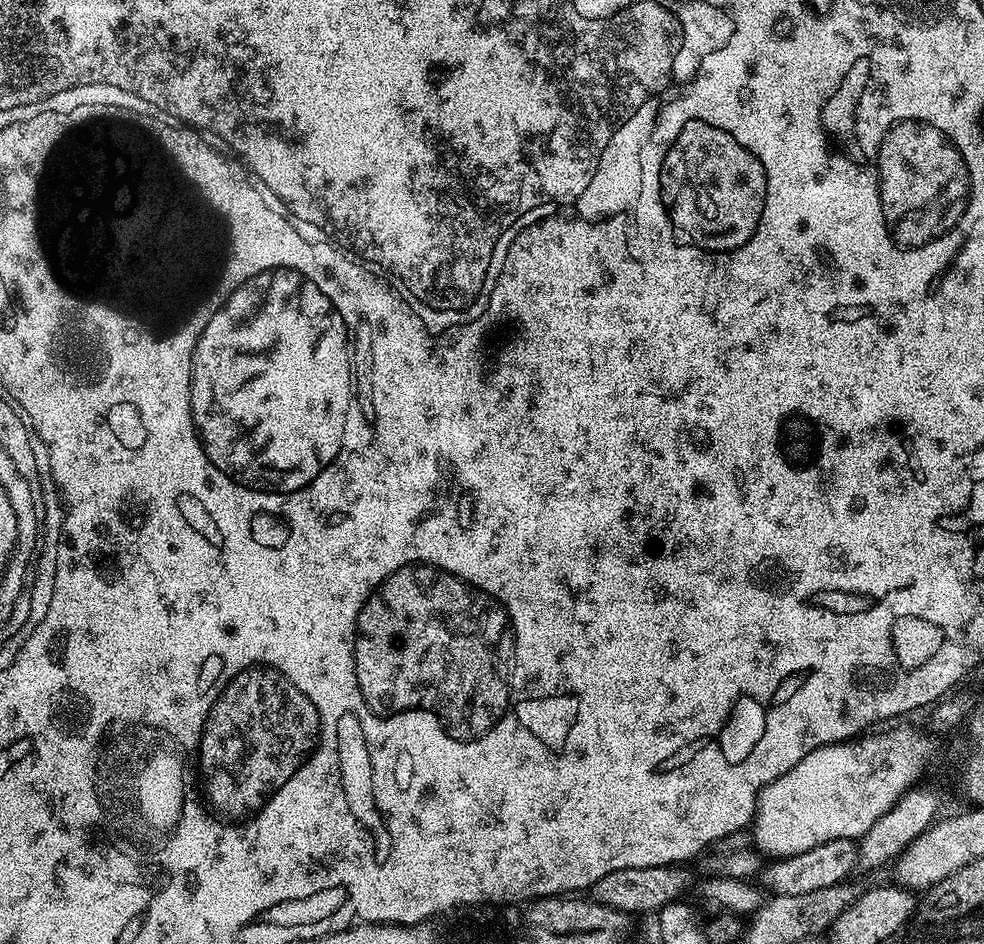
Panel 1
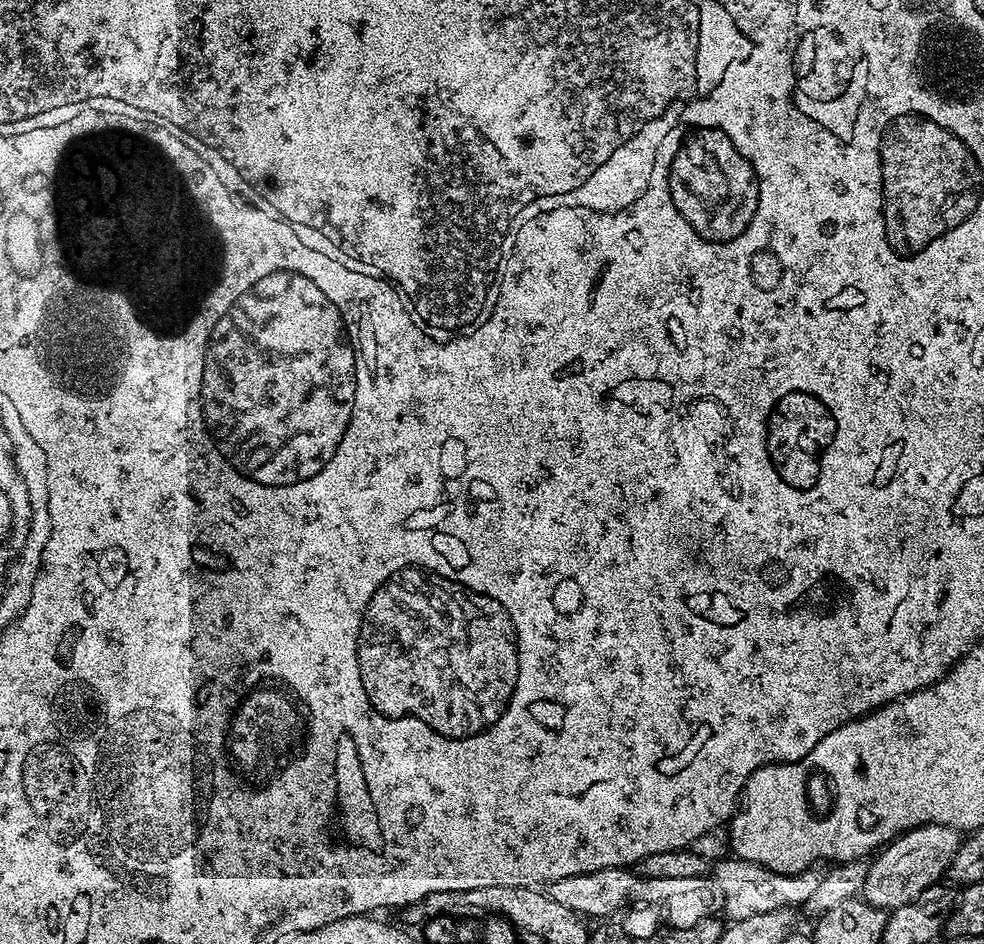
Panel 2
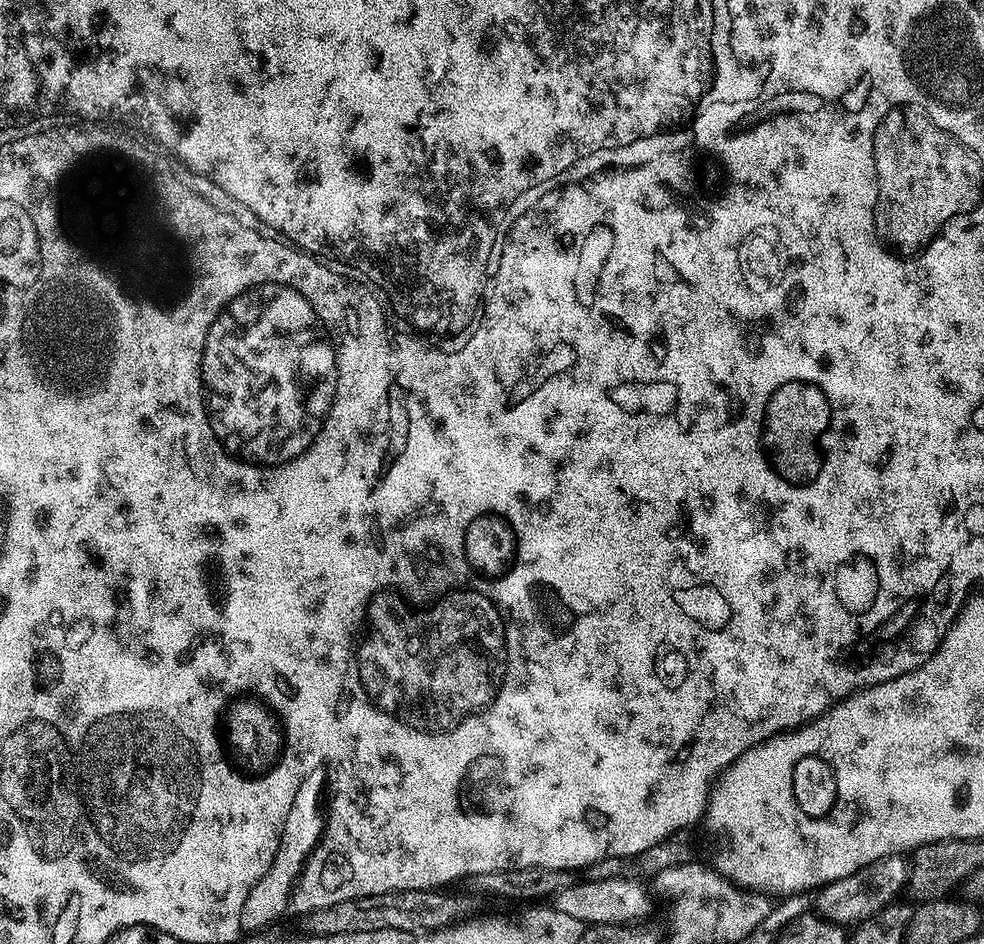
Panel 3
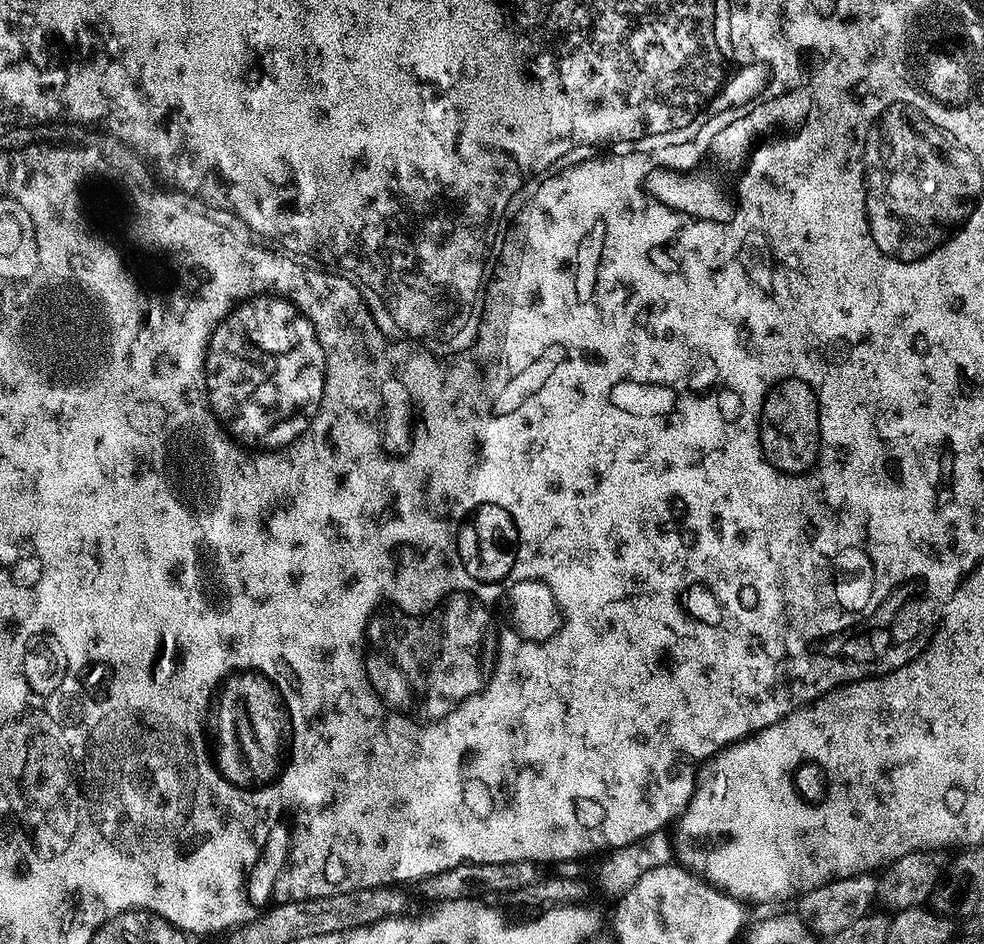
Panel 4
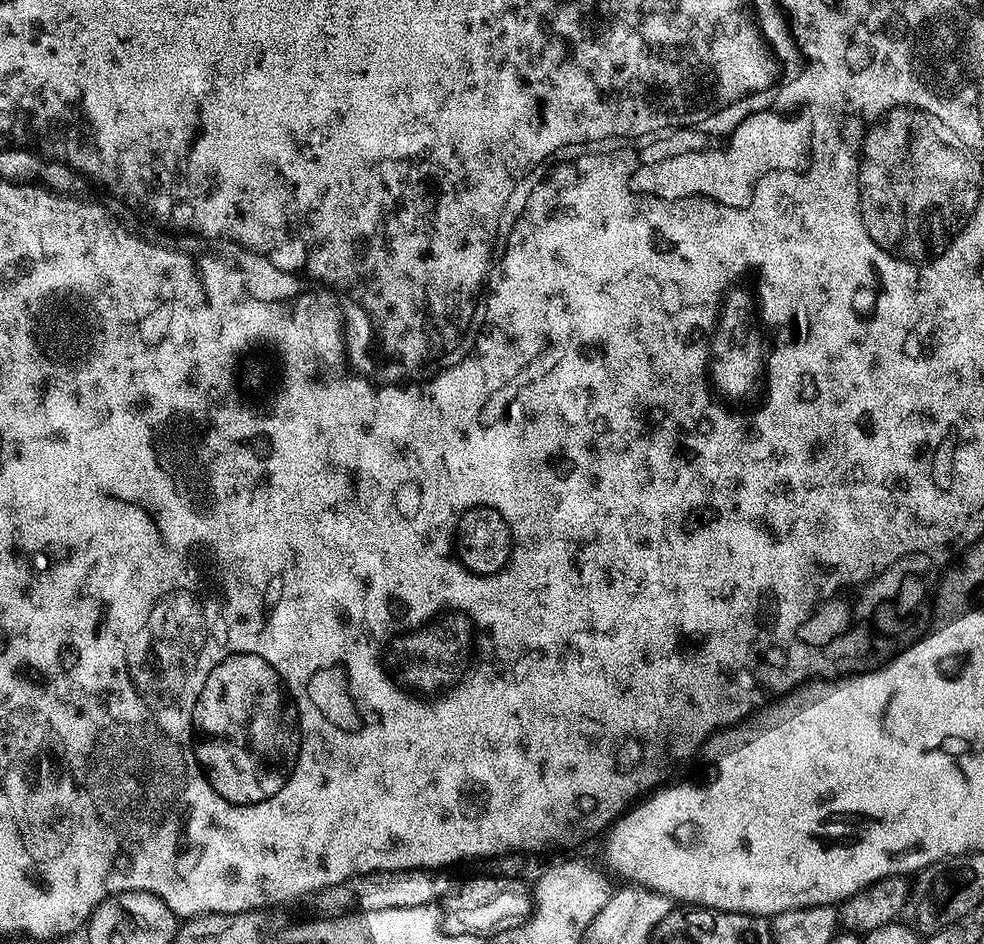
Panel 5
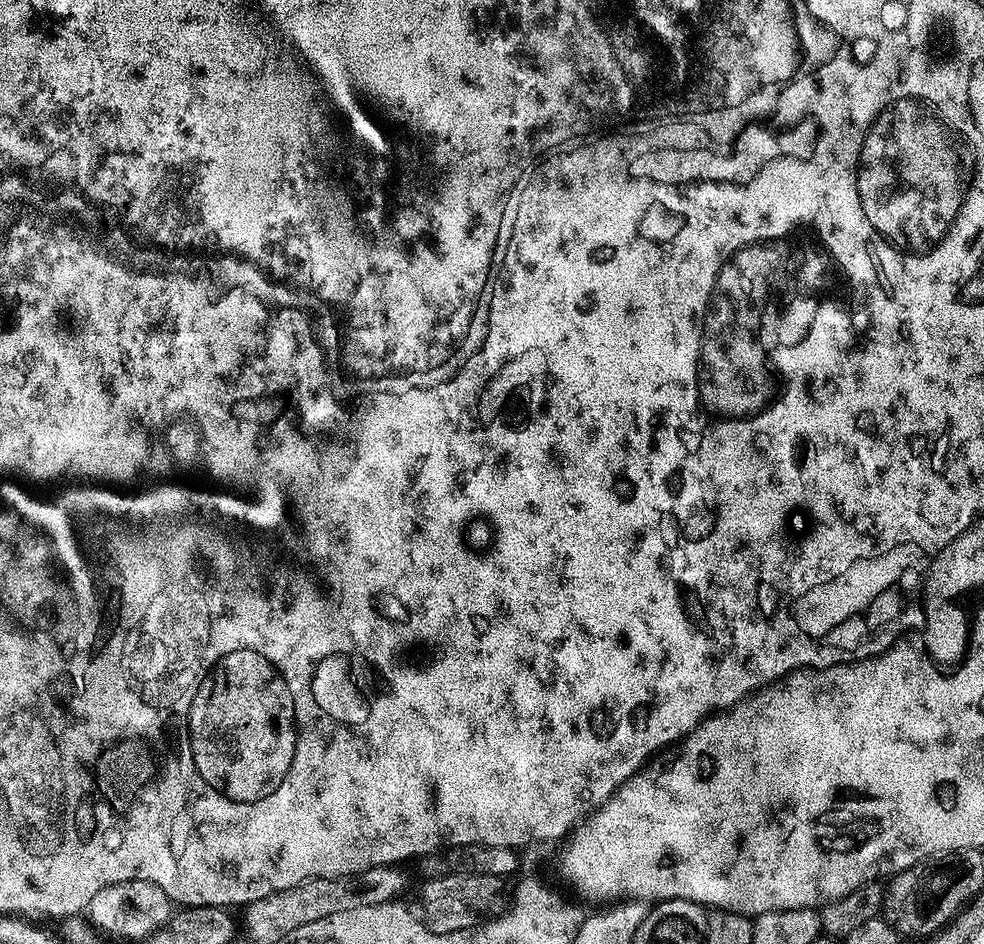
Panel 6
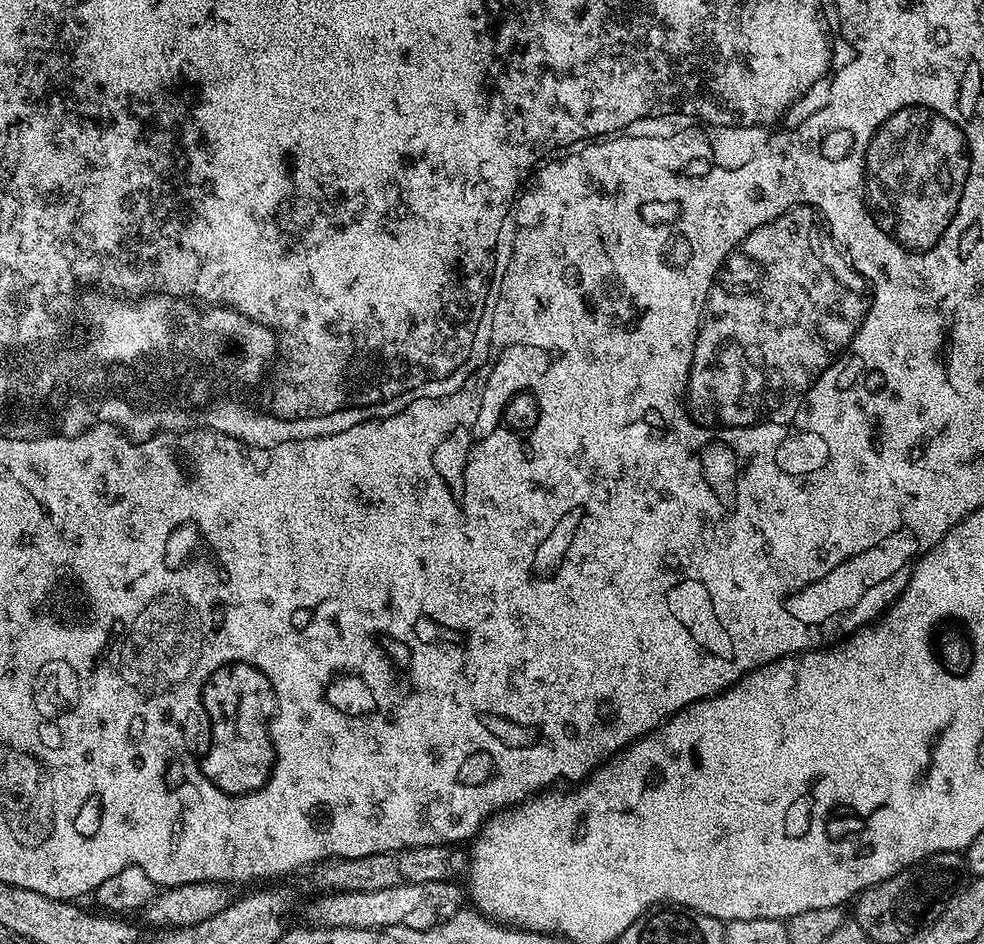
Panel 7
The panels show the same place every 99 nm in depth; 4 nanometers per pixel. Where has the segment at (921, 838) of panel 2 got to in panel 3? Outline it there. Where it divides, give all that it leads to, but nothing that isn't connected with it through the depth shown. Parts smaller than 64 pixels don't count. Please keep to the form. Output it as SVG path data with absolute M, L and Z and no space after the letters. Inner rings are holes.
M903 855L885 856L883 860L868 864L862 870L858 870L854 874L850 874L841 880L835 880L832 884L827 885L819 893L821 900L818 900L818 912L825 920L830 920L834 924L841 926L855 926L861 920L868 920L875 912L885 908L887 904L893 903L897 899L896 896L900 891L907 889L910 884L910 864Z

